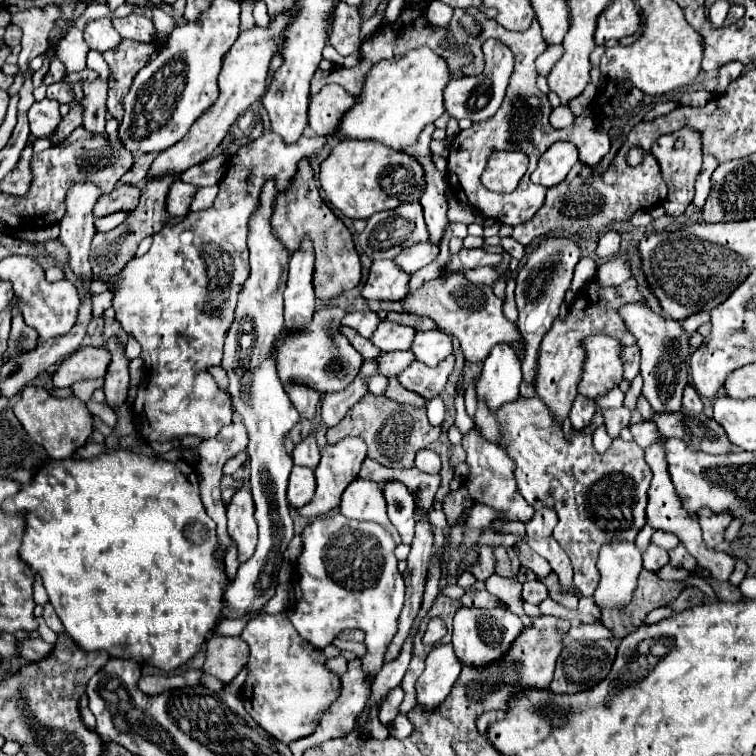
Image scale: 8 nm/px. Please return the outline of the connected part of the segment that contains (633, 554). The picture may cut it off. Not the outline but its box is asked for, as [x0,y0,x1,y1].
[592,543,642,609]

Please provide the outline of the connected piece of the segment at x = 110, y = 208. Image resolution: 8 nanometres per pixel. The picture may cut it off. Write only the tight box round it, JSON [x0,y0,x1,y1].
[94,185,140,217]

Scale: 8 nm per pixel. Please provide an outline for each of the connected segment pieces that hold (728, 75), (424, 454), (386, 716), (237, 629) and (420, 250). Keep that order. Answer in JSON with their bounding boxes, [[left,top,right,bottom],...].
[[718,61,744,93],[416,449,440,475],[380,687,404,727],[213,616,250,636],[396,241,440,273]]

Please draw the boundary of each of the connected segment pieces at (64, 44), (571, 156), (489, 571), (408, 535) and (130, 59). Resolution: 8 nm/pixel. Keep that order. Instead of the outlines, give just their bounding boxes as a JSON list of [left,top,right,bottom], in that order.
[[56,25,88,73],[532,141,578,187],[466,547,495,580],[384,483,414,545],[104,39,158,121]]

